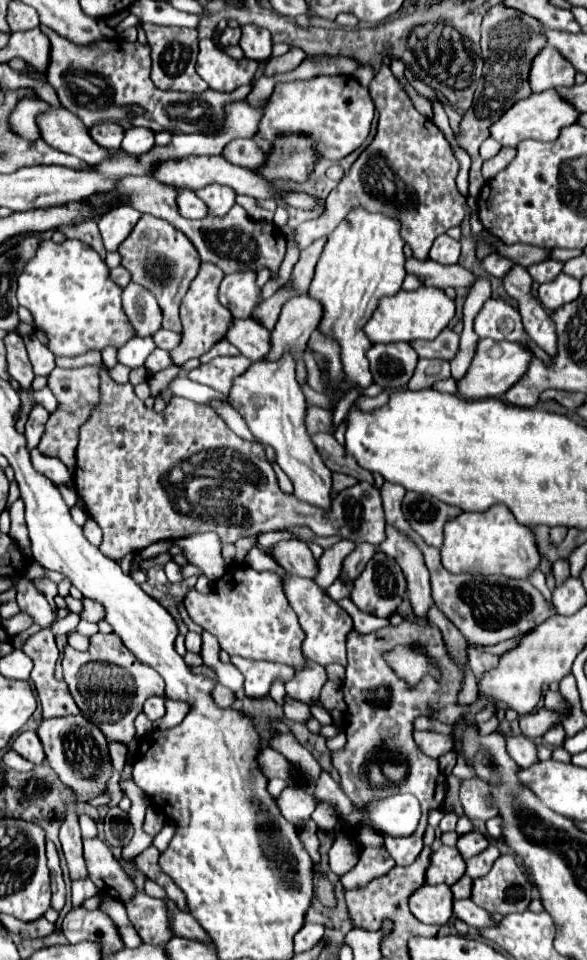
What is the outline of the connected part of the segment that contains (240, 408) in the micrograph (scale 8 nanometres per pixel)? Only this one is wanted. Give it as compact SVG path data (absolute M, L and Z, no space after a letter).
M286 354L278 362L252 364L244 374L234 378L228 400L230 406L244 418L254 438L264 446L274 448L278 456L276 462L294 484L294 496L328 508L332 500L332 472L326 464L322 464L322 458L306 430L306 400L294 378L294 356Z

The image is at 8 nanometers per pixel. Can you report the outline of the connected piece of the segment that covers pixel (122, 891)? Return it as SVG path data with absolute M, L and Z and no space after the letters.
M100 838L84 840L84 858L88 866L90 880L96 884L100 894L112 896L114 900L130 900L136 896L136 886L132 876L126 872L122 862L118 862L106 842Z

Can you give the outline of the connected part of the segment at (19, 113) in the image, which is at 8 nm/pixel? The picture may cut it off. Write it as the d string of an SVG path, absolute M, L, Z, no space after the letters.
M20 100L18 108L10 114L12 128L20 132L22 138L26 140L38 140L40 138L40 128L36 124L36 118L44 112L50 110L50 104L44 100Z

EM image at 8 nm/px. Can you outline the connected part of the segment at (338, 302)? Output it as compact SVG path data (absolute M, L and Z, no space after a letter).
M356 208L328 236L324 252L316 264L314 280L308 290L308 296L320 302L324 310L318 330L324 336L336 338L336 342L340 344L344 380L360 388L368 388L372 384L372 374L366 360L366 352L372 344L370 338L362 332L362 328L372 316L378 298L392 296L400 290L400 284L406 276L406 258L402 246L404 240L400 238L400 224L394 218Z

